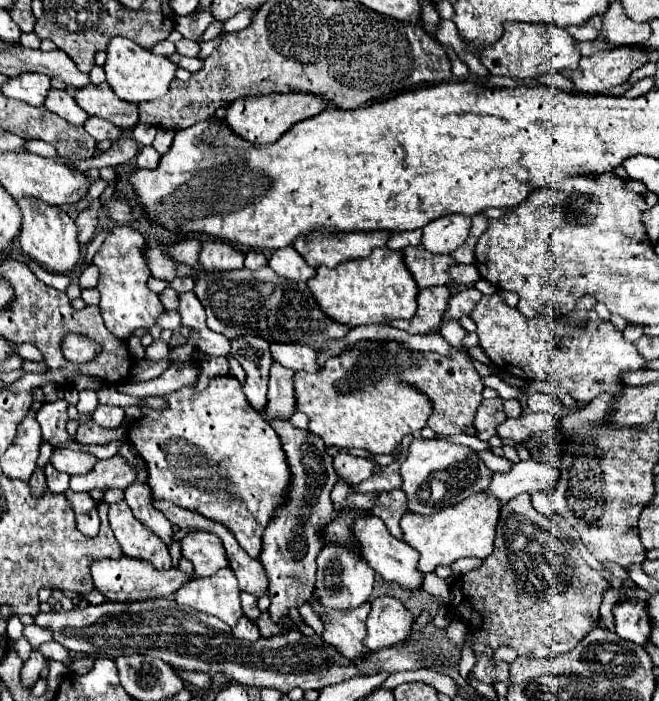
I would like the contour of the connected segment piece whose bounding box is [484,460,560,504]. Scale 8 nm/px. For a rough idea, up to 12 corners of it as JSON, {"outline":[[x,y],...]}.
{"outline":[[546,462],[494,472],[484,492],[506,504],[550,488],[560,472]]}

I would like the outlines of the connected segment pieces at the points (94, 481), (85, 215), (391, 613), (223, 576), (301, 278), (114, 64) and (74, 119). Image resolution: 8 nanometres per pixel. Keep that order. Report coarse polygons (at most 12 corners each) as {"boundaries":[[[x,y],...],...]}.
{"boundaries":[[[126,460],[97,462],[82,476],[70,477],[70,489],[89,492],[94,488],[124,490],[136,474]],[[94,198],[76,218],[78,242],[84,246],[98,228],[100,200]],[[400,600],[372,602],[364,646],[380,650],[410,638],[412,614]],[[233,570],[196,578],[176,592],[234,627],[244,615]],[[292,248],[276,250],[268,266],[294,282],[310,280],[316,270]],[[110,40],[108,86],[134,104],[162,98],[178,68],[136,42]],[[52,88],[46,110],[84,126],[86,112],[66,90]]]}

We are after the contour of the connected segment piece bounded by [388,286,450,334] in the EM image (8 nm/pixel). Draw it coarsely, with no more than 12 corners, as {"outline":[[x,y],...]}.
{"outline":[[446,286],[424,288],[418,310],[410,320],[388,326],[408,334],[426,334],[436,328],[448,306]]}

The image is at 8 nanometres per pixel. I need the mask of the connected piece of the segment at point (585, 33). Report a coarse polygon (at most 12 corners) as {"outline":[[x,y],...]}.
{"outline":[[602,16],[588,18],[580,26],[566,28],[576,40],[592,40],[598,36]]}

